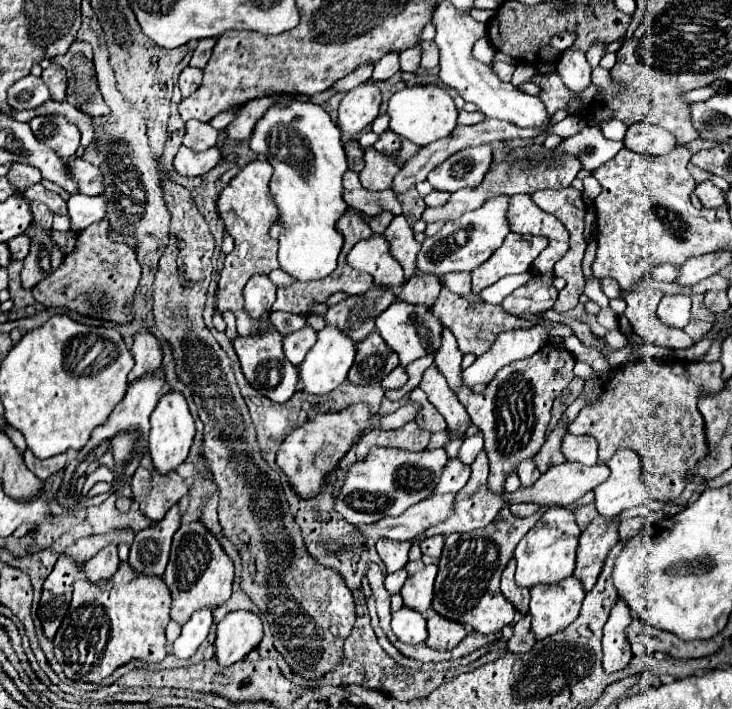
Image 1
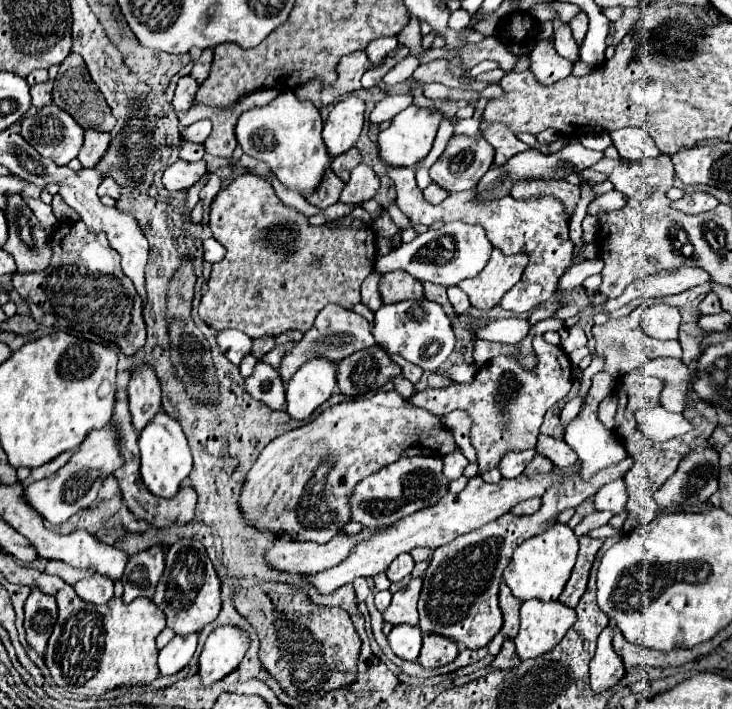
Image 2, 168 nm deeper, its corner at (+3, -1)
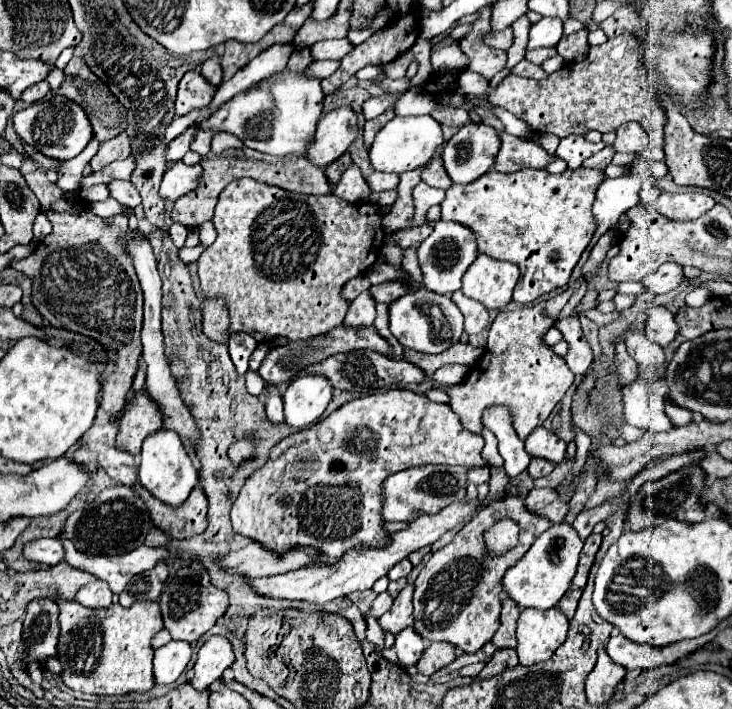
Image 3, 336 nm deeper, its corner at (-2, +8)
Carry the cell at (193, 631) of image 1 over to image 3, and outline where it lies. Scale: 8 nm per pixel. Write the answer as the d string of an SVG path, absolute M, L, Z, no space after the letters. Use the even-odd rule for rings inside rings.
M171 640L169 644L155 650L153 676L157 684L175 682L181 672L187 668L193 654L193 646L183 640Z

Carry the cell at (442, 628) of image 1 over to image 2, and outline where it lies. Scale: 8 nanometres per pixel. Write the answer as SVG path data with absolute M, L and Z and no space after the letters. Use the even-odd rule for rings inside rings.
M424 635L424 643L422 643L422 651L418 657L418 663L422 667L442 667L454 661L454 657L458 655L458 647L452 645L452 641L438 637L438 635Z

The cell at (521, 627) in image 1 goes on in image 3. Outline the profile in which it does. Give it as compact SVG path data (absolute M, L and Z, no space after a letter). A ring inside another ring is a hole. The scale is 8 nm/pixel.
M501 648L493 654L493 658L485 664L483 672L479 674L479 678L491 678L495 674L501 674L505 668L509 666L517 666L519 660L517 660L517 652L513 648Z

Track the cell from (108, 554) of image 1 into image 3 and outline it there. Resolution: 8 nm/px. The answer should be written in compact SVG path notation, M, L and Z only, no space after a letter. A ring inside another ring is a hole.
M93 580L77 592L75 600L87 608L107 608L111 604L111 596L113 592L109 590L109 584L105 584L105 580Z

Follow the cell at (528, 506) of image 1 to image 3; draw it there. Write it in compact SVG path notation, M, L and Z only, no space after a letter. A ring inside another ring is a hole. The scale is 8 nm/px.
M533 488L525 498L525 506L531 512L543 514L552 523L563 522L567 512L569 512L567 504L559 500L559 496L553 488Z

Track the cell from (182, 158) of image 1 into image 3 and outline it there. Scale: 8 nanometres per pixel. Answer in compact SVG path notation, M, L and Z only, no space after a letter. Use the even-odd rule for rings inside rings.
M183 160L171 164L161 182L161 196L173 202L179 200L185 192L191 192L193 188L197 188L197 180L201 180L201 174L203 174L201 164L187 166L183 164Z

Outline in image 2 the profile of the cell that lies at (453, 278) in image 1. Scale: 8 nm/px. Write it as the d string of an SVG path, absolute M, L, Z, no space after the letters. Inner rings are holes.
M448 287L448 299L450 299L456 315L464 315L468 311L468 307L470 307L468 295L464 295L458 287Z

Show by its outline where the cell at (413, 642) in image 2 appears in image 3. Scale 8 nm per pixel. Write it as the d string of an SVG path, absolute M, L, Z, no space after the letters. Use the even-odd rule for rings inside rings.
M413 628L401 630L395 636L395 644L393 644L393 648L397 650L397 656L399 656L399 664L403 664L403 666L417 664L425 646L427 646L427 640L417 636L417 632Z

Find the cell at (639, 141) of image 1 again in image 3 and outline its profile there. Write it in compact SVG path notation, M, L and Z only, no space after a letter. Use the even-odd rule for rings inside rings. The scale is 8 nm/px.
M629 122L617 128L617 140L613 144L615 152L641 152L649 146L649 136L639 122Z

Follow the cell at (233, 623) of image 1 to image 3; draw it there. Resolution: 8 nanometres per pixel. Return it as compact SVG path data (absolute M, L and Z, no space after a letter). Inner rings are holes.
M219 634L211 636L197 654L197 662L193 666L195 676L191 684L197 690L209 688L217 678L221 678L225 668L229 668L233 662L235 662L233 644L225 636L219 636Z

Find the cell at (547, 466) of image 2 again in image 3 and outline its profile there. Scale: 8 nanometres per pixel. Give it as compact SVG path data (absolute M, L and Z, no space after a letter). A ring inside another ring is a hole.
M533 458L531 464L529 464L529 468L527 468L527 472L529 472L531 478L539 478L539 476L547 476L553 468L555 468L553 462L543 460L543 458Z

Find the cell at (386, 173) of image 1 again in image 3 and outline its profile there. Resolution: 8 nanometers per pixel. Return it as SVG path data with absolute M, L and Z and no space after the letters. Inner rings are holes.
M351 164L351 166L345 170L341 182L339 182L339 184L335 186L335 190L333 190L333 194L337 194L339 198L343 198L343 200L347 200L347 202L363 202L363 200L367 200L369 192L371 192L371 190L369 190L369 184L367 184L367 180L363 178L361 168L357 168L355 164Z

